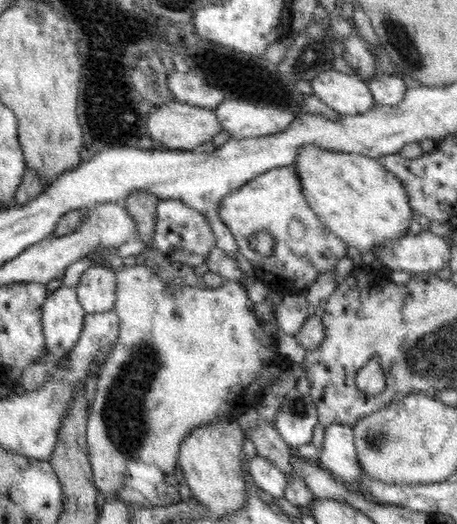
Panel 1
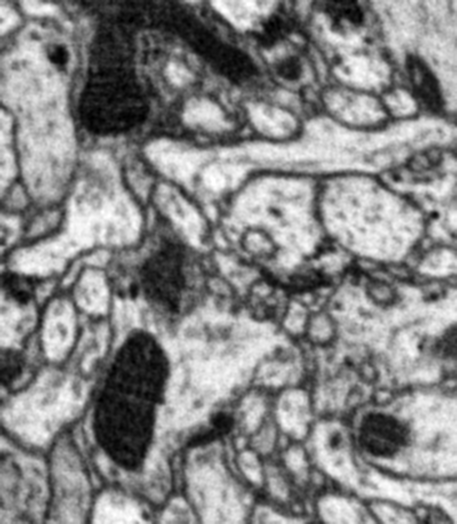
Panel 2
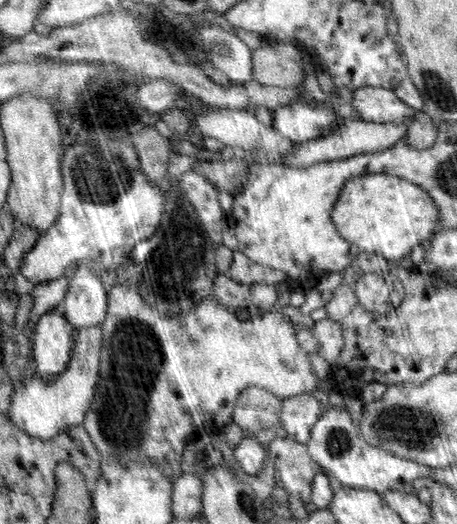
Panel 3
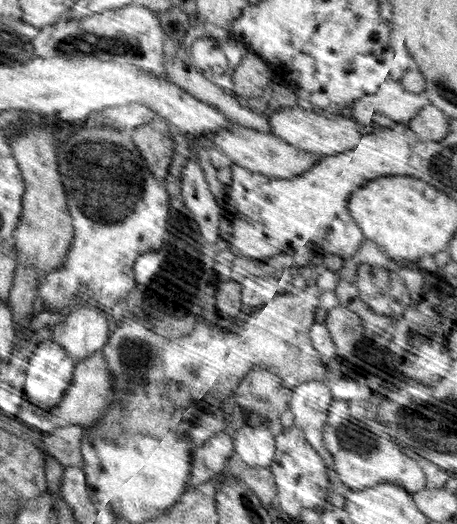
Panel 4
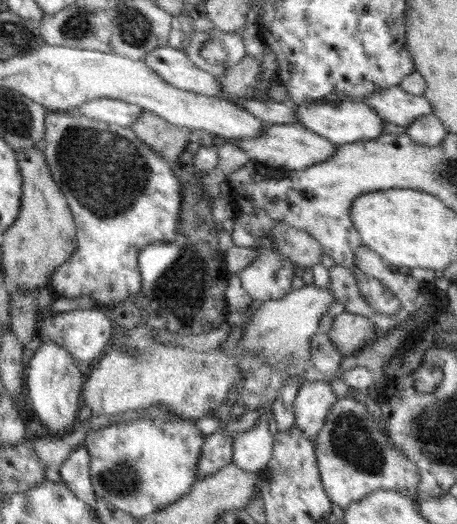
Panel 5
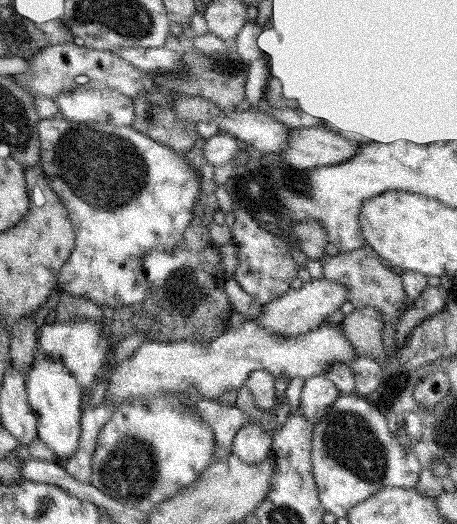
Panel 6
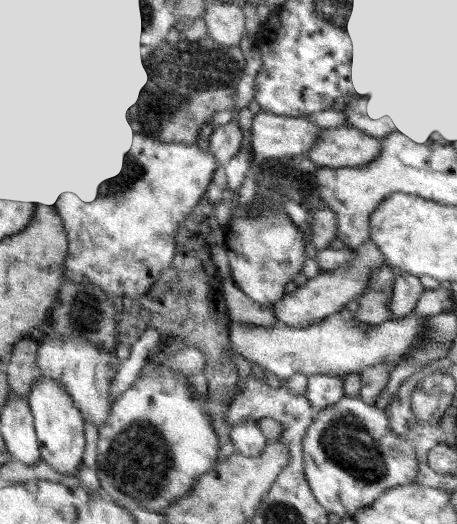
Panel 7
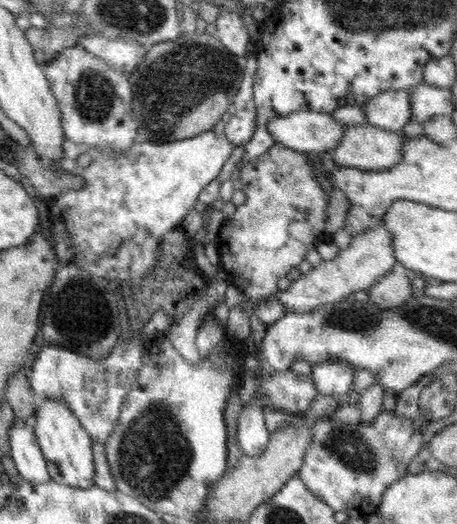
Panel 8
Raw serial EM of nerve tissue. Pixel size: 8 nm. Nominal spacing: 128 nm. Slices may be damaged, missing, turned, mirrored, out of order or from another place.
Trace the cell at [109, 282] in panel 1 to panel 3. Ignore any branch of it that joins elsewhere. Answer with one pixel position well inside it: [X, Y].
[86, 303]

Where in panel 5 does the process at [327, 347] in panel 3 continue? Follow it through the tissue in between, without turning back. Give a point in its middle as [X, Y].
[352, 333]

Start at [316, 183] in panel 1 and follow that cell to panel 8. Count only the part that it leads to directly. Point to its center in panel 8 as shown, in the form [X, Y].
[455, 248]

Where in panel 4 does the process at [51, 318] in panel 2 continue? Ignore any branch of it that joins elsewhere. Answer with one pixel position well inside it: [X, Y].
[50, 373]

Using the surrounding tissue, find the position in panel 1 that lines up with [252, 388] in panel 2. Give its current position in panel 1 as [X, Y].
[258, 391]

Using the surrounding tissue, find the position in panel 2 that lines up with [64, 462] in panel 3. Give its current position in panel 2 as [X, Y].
[64, 460]

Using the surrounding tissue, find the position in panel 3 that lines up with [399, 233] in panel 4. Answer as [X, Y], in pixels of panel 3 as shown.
[392, 236]

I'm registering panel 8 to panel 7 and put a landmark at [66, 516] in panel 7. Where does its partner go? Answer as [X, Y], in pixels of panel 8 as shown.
[69, 518]

